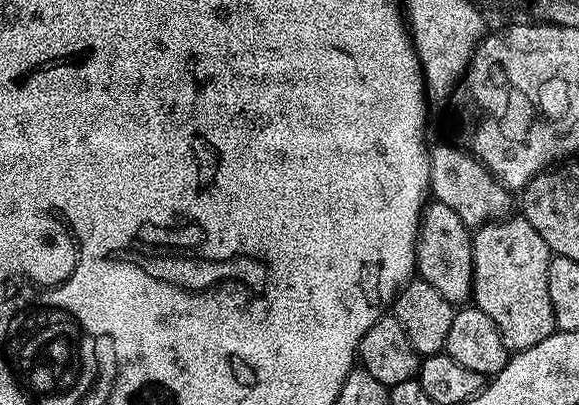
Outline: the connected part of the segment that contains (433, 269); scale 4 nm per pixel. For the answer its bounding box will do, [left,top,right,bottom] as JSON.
[415,199,473,307]

